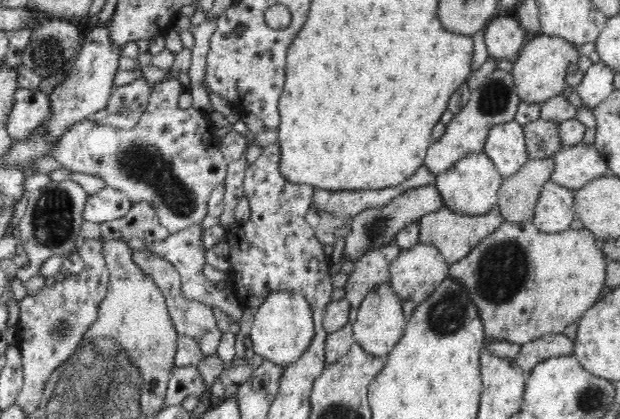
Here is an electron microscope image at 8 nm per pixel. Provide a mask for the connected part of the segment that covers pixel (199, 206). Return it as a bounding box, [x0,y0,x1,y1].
[50,76,228,234]

